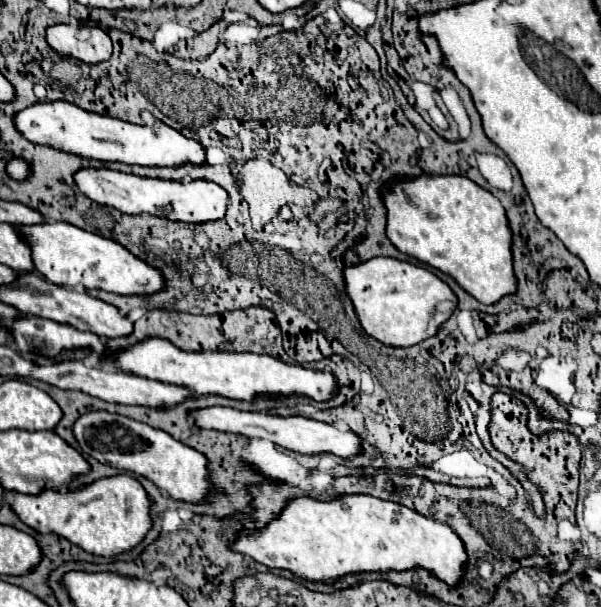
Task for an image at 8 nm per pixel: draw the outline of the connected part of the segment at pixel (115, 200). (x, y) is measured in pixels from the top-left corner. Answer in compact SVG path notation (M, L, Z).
M81 168L73 174L73 180L81 194L97 204L117 208L125 214L155 214L161 218L183 220L183 222L207 222L225 216L227 192L211 180L159 180L125 174L109 168Z

